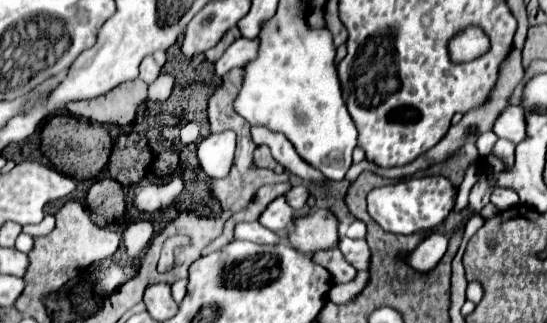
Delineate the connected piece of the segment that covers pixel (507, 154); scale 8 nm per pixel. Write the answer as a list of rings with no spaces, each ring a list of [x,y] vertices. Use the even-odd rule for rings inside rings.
[[[498,140],[492,148],[492,156],[502,158],[506,162],[506,170],[510,170],[514,166],[514,144],[506,140]]]

